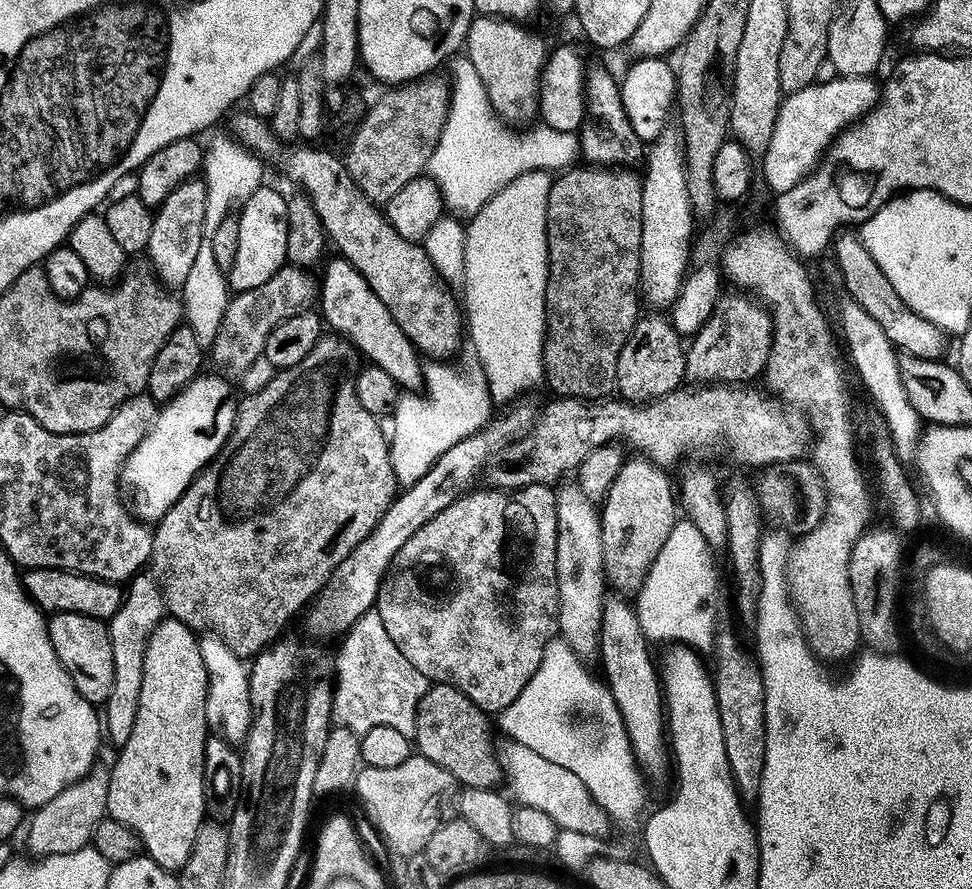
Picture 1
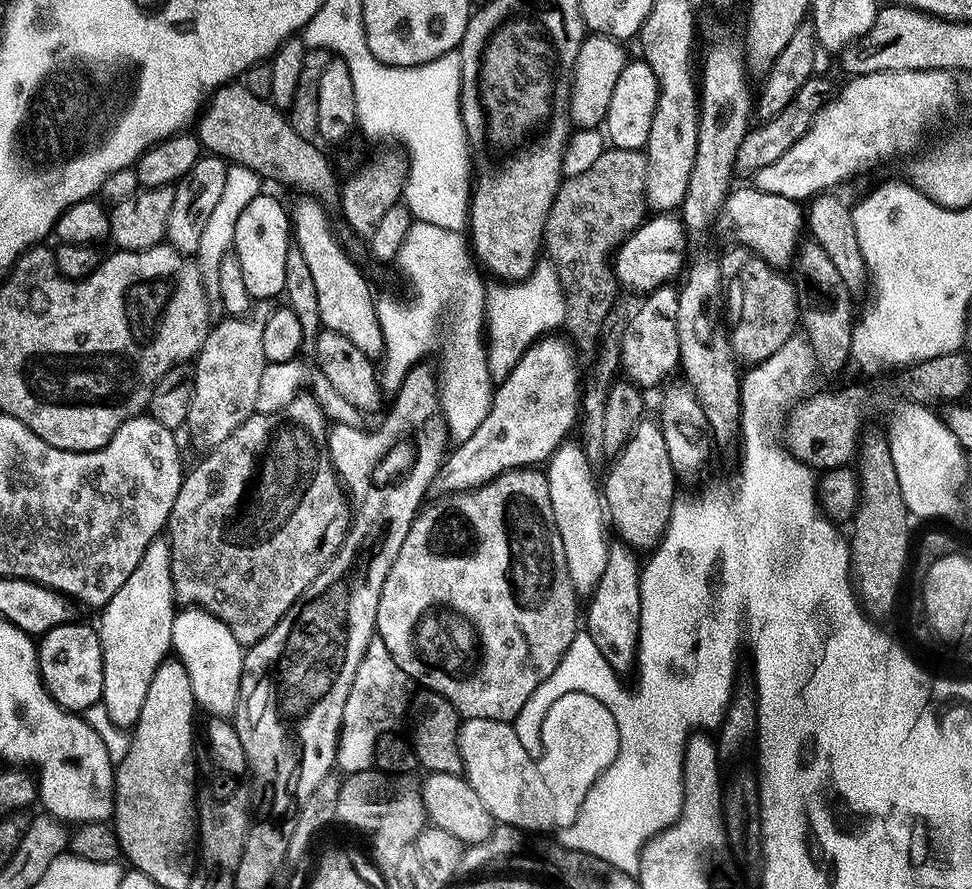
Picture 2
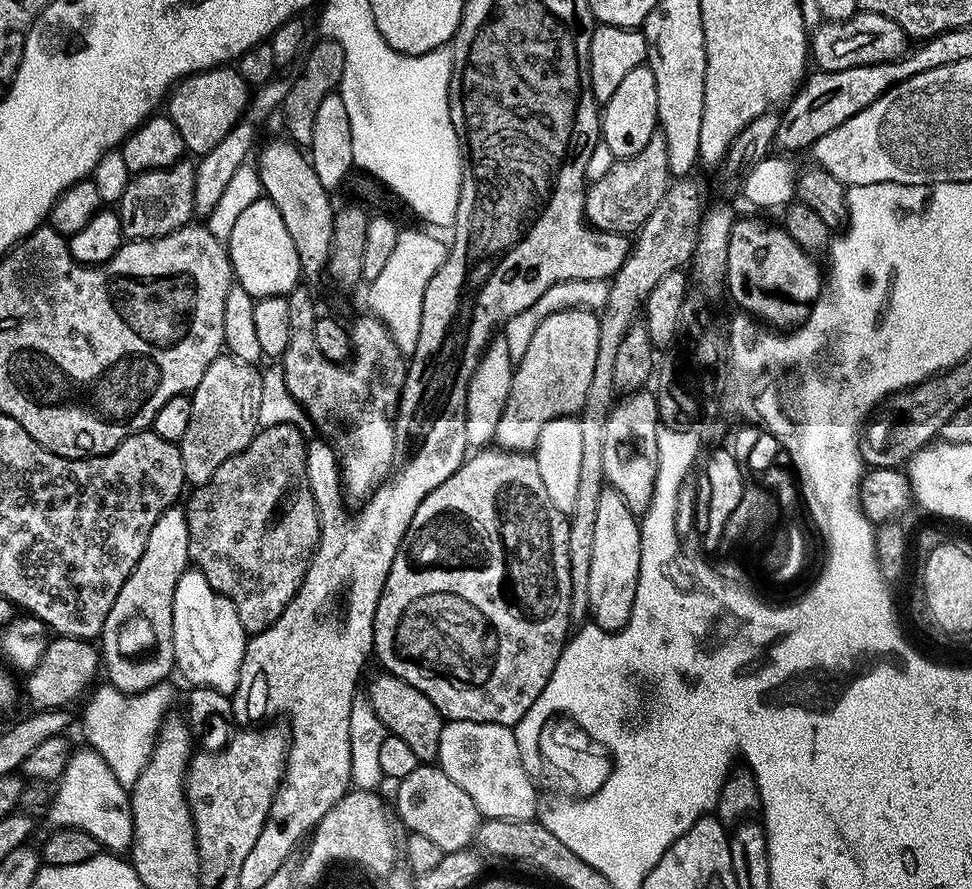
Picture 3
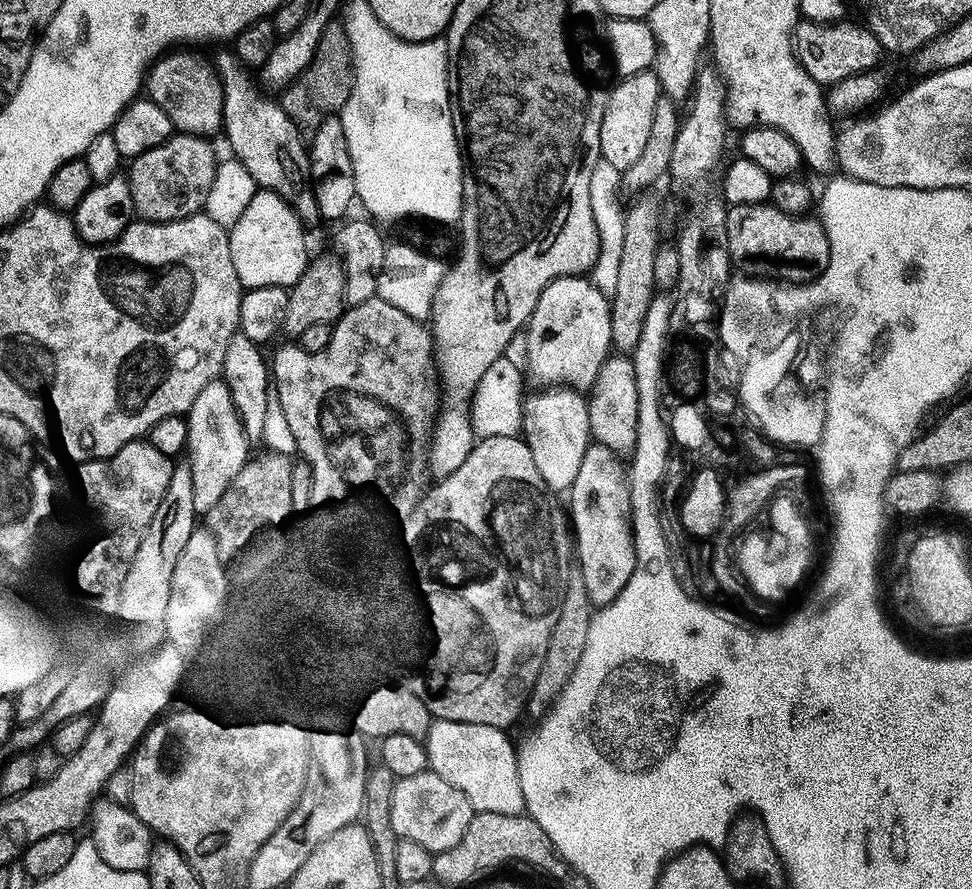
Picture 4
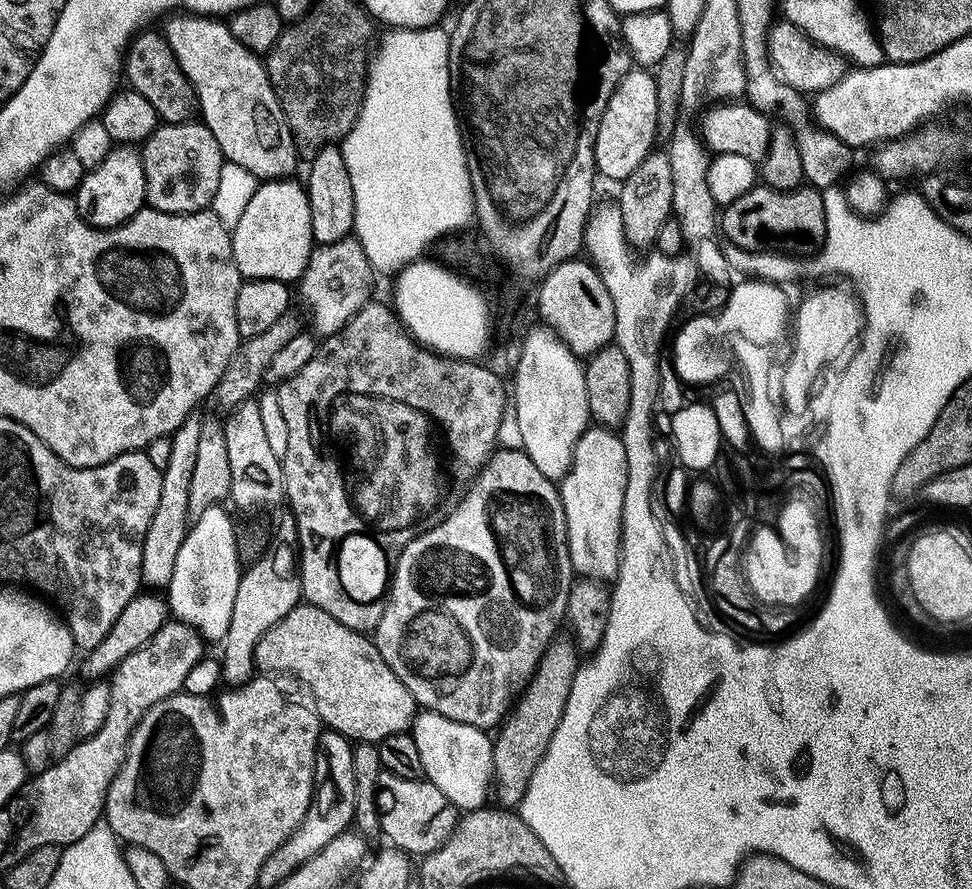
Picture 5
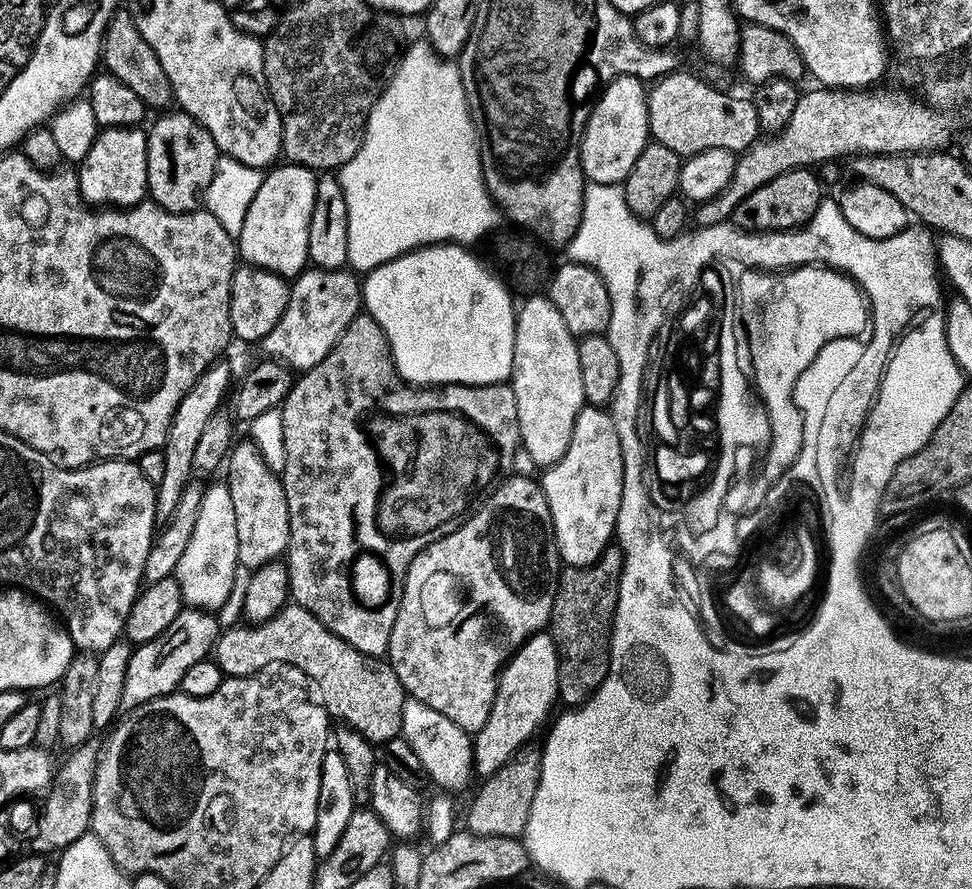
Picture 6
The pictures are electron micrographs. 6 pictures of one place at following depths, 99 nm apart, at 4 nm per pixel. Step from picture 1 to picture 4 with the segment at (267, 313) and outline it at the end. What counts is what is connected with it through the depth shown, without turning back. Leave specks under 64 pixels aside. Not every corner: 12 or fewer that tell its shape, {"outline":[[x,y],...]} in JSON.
{"outline":[[223,379],[194,398],[186,463],[194,510],[218,506],[250,441]]}

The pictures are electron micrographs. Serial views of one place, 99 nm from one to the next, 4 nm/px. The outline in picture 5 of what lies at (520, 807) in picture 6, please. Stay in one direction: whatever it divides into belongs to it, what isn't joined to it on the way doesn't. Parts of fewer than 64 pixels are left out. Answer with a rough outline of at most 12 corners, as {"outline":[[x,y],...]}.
{"outline":[[553,639],[492,740],[501,809],[524,801],[582,656]]}

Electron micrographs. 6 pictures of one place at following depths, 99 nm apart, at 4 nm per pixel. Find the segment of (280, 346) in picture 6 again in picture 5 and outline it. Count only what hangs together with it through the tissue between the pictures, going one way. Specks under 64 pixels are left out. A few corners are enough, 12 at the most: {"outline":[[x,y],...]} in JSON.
{"outline":[[356,237],[317,245],[298,300],[320,338],[373,299]]}

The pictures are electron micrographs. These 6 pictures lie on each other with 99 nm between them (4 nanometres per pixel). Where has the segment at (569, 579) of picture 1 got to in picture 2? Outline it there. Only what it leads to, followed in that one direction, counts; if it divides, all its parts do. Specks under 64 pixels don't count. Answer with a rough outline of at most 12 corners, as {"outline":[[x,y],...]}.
{"outline":[[579,443],[546,462],[550,506],[577,593],[606,570],[598,482]]}

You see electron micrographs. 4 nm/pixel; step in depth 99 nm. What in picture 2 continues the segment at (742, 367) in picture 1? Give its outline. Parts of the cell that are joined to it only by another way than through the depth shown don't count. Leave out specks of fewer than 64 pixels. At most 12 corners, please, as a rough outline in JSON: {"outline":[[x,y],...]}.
{"outline":[[743,246],[718,261],[744,364],[798,332],[795,283]]}

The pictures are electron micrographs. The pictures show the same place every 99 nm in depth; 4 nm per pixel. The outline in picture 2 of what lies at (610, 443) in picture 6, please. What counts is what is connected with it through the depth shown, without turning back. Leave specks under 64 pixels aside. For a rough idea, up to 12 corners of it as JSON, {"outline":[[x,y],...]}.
{"outline":[[609,547],[588,637],[617,674],[640,646],[641,561]]}

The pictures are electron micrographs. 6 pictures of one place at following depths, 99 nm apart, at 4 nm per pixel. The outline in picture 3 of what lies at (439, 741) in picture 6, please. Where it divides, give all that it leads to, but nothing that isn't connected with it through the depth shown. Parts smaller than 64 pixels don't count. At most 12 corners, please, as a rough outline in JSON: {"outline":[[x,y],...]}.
{"outline":[[449,720],[438,767],[490,820],[530,820],[512,728]]}

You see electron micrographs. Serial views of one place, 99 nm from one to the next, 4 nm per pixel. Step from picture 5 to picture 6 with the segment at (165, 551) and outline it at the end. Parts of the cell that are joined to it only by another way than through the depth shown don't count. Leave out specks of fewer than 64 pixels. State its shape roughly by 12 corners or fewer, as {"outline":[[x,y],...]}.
{"outline":[[224,362],[178,402],[164,441],[156,519],[169,520],[193,479],[194,446],[229,393]]}

